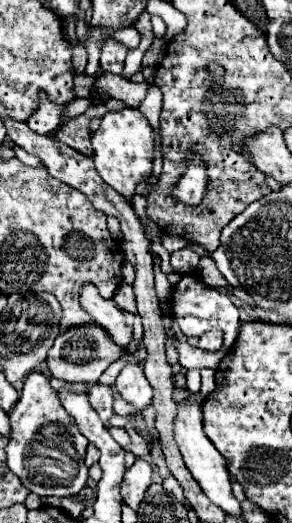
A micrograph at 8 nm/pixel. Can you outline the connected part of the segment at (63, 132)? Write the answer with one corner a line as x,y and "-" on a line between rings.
100,103
100,105
90,105
90,107
86,109
86,113
62,121
62,125
60,125
58,131
56,131
56,137
58,137
62,143
70,145
72,149
76,149
76,151
80,151
80,153
92,155
90,121
104,117
106,113
108,113
108,111
106,111
106,107
104,107
102,103

